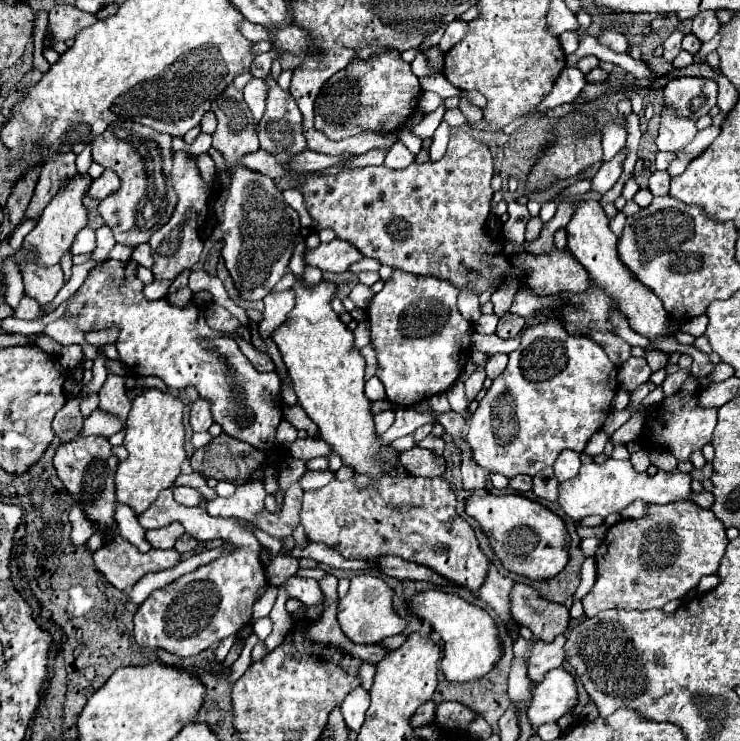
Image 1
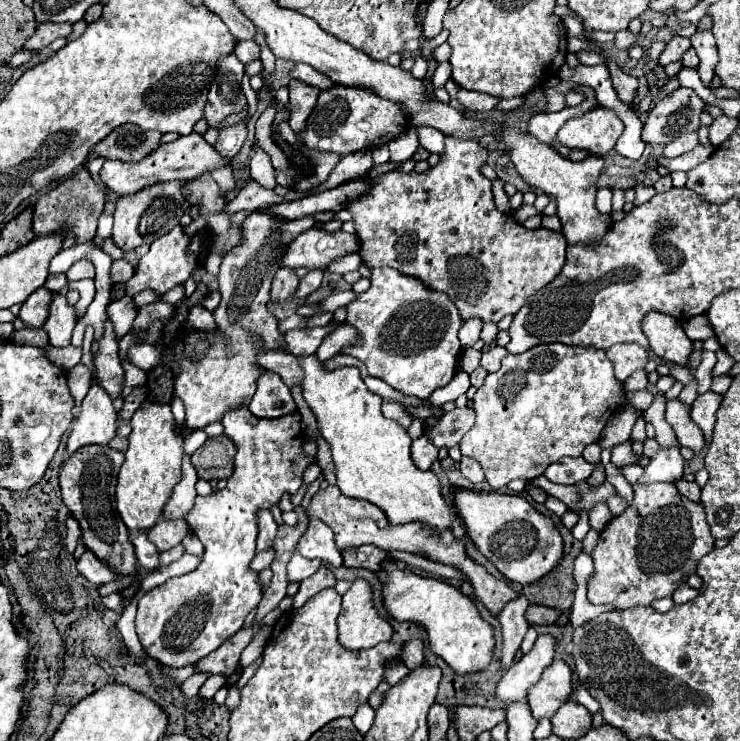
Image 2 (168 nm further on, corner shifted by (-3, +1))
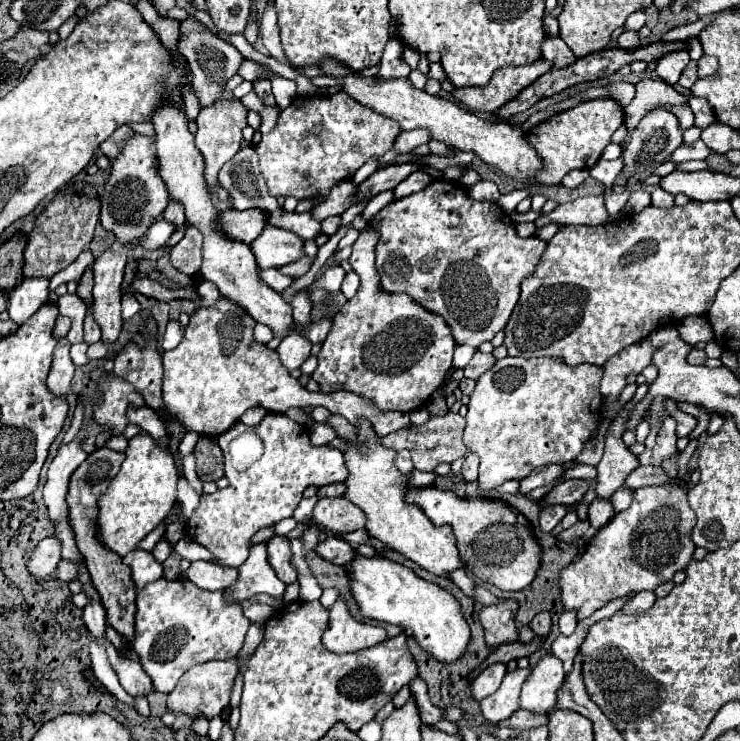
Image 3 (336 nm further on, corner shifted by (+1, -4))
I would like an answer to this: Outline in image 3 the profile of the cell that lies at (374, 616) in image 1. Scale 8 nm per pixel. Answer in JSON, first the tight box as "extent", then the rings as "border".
{"extent":[323,599,385,653],"border":[[[337,599],[329,611],[329,627],[323,635],[323,645],[333,653],[355,653],[385,641],[385,629],[365,625],[351,617],[345,599]]]}

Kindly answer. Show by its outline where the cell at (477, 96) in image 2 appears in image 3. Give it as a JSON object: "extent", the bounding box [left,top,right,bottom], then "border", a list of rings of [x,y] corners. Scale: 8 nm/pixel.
{"extent":[451,59,551,111],"border":[[[545,59],[529,67],[503,67],[501,71],[497,71],[497,75],[493,75],[489,87],[453,89],[451,95],[469,111],[499,111],[549,69],[551,63]]]}

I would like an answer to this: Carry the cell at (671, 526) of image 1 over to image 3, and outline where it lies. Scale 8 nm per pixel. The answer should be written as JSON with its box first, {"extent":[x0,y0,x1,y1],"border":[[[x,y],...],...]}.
{"extent":[559,485,697,619],"border":[[[651,485],[635,489],[631,507],[617,513],[599,529],[579,561],[561,571],[559,587],[565,609],[577,609],[577,617],[585,619],[611,599],[639,591],[655,591],[661,583],[671,581],[677,571],[689,565],[697,549],[691,539],[693,527],[695,515],[681,487]]]}

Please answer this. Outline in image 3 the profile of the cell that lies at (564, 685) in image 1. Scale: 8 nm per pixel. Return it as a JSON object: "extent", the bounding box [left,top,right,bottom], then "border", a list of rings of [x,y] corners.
{"extent":[521,657,565,713],"border":[[[543,657],[531,671],[521,689],[521,709],[549,713],[557,705],[557,693],[565,683],[563,665],[557,657]]]}

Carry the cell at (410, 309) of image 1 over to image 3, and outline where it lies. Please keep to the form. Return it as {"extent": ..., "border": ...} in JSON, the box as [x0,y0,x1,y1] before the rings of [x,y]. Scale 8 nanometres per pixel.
{"extent":[311,227,457,413],"border":[[[365,227],[357,243],[353,245],[349,263],[353,271],[359,275],[361,285],[357,295],[337,311],[333,327],[317,355],[319,365],[311,377],[321,385],[323,393],[345,389],[377,401],[377,407],[381,407],[383,411],[395,409],[409,413],[417,407],[423,407],[425,401],[431,397],[431,393],[443,383],[443,377],[451,367],[453,349],[457,343],[451,335],[451,327],[445,323],[445,319],[441,319],[441,315],[435,315],[425,307],[419,307],[419,303],[413,301],[409,295],[383,291],[381,277],[375,269],[375,243],[377,243],[377,233],[371,231],[371,227]]]}

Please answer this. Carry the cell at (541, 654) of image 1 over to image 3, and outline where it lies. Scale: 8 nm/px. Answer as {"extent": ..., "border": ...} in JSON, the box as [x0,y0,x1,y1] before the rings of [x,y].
{"extent":[481,665,531,723],"border":[[[531,665],[525,669],[515,669],[503,677],[501,687],[481,701],[483,717],[491,723],[499,723],[509,719],[519,709],[519,691],[525,679],[531,673]]]}

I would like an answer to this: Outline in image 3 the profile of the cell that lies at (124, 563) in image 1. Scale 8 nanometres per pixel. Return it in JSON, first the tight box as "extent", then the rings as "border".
{"extent":[57,559,79,583],"border":[[[63,559],[59,565],[57,565],[57,577],[65,583],[71,583],[79,577],[79,565],[75,561],[69,561],[69,559]]]}

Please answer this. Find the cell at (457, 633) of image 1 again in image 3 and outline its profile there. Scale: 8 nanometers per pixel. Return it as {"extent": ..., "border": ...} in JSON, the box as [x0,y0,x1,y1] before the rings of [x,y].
{"extent":[351,557,471,665],"border":[[[357,557],[351,563],[351,591],[359,603],[361,615],[399,625],[401,629],[411,629],[423,651],[433,659],[449,665],[467,653],[471,643],[471,629],[465,621],[457,599],[435,583],[417,577],[409,567],[393,563],[385,557]]]}

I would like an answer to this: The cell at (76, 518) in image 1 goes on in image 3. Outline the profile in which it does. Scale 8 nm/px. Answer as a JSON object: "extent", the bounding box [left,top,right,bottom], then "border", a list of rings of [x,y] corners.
{"extent":[27,535,61,577],"border":[[[49,535],[35,547],[27,567],[31,575],[45,577],[57,569],[59,561],[61,561],[61,541],[55,535]]]}

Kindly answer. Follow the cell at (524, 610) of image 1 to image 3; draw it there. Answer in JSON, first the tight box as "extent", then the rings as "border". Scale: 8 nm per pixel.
{"extent":[529,613,551,637],"border":[[[539,613],[533,617],[533,621],[529,623],[533,633],[535,635],[541,635],[541,637],[547,637],[549,635],[549,629],[551,629],[551,613]]]}

